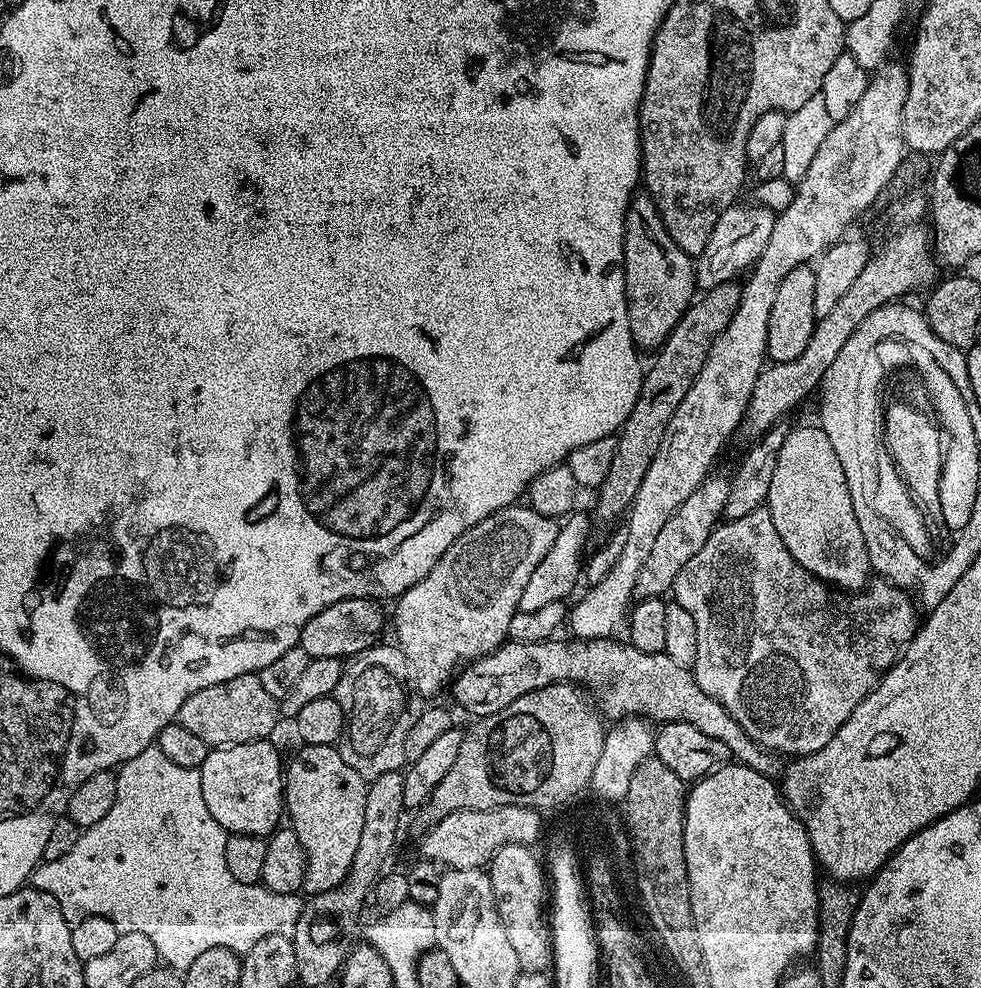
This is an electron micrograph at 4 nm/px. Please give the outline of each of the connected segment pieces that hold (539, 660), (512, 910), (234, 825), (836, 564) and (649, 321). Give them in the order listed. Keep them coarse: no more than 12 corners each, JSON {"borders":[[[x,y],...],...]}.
{"borders":[[[509,639],[465,663],[479,718],[567,682],[615,722],[677,720],[769,778],[762,748],[689,669],[623,639]],[[507,844],[486,871],[510,946],[526,972],[548,972],[546,868]],[[271,739],[212,748],[202,798],[229,834],[282,824]],[[793,427],[766,507],[798,566],[852,594],[872,564],[823,428]],[[651,196],[624,223],[637,349],[659,349],[697,292],[693,257]]]}

